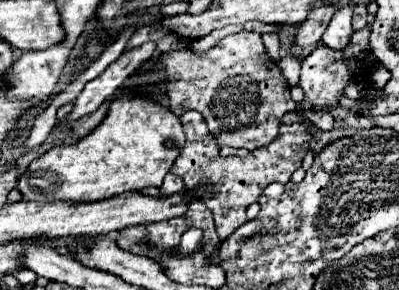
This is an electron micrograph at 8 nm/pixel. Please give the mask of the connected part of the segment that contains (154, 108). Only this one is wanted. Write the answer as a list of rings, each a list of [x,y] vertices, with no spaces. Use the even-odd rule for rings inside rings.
[[[120,95],[110,103],[104,123],[96,131],[88,133],[74,145],[60,145],[46,151],[42,157],[34,159],[24,175],[20,177],[18,189],[26,201],[74,201],[74,203],[92,203],[102,201],[126,191],[140,191],[142,187],[160,187],[164,175],[174,165],[186,143],[182,121],[168,107],[152,103],[152,99],[136,99],[136,95]]]

